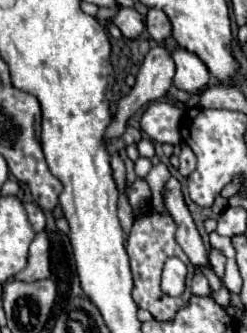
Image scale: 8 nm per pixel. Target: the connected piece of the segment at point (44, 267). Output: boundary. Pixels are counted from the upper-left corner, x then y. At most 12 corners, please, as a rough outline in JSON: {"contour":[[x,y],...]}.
{"contour":[[46,231],[36,233],[28,253],[28,267],[16,275],[20,281],[50,275]]}

